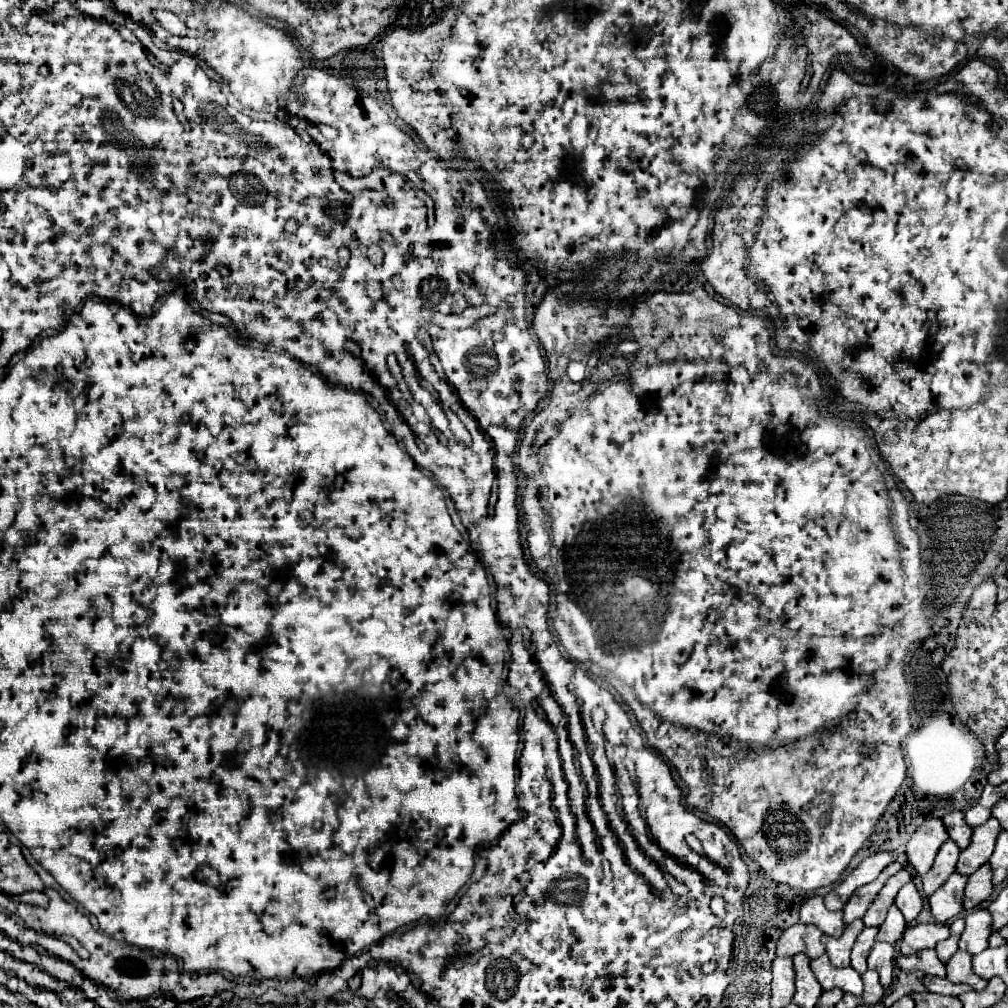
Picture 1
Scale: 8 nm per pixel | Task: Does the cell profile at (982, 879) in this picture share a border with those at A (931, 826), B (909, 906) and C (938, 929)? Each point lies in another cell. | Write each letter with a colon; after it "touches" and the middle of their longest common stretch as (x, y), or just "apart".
A: apart
B: apart
C: apart

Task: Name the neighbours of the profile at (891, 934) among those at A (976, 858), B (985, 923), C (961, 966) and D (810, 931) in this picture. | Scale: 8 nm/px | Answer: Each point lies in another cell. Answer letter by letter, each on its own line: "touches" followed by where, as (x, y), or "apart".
A: apart
B: apart
C: apart
D: apart

